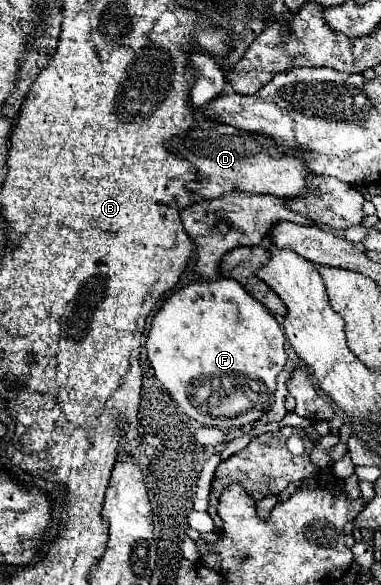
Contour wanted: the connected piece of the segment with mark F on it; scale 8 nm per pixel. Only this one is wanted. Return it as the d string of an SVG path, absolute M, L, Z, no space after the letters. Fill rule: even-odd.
M221 277L213 283L189 283L165 301L153 319L147 355L157 379L185 415L205 427L231 429L257 421L273 405L275 377L287 363L283 341L285 335L275 317L237 281ZM225 385L233 387L231 401L207 401L217 389L227 389Z

